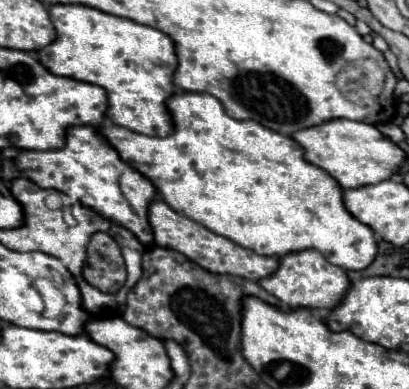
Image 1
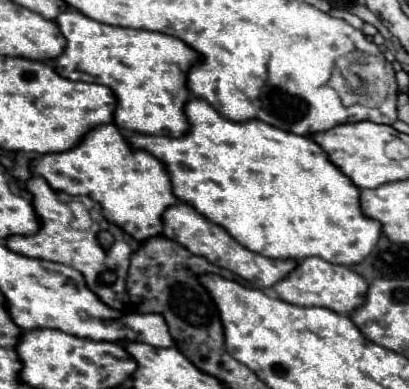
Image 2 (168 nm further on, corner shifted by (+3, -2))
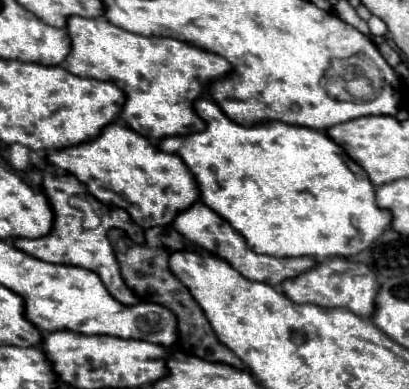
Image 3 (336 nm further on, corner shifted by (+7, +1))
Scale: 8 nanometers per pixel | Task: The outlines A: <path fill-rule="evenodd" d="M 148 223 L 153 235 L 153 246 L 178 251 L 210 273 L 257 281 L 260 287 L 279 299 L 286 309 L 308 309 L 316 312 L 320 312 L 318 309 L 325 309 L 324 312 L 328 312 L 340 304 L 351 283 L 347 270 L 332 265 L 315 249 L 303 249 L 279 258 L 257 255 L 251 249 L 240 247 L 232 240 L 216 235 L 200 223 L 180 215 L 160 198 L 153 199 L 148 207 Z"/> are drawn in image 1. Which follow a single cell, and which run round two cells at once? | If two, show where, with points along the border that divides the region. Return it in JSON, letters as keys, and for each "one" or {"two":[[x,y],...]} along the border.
{"A":{"two":[[278,258],[276,268],[270,274],[257,281]]}}

